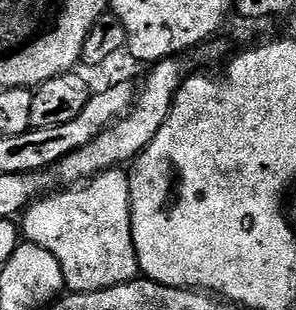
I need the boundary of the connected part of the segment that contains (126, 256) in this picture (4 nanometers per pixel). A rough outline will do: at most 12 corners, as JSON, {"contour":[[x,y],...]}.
{"contour":[[104,170],[23,234],[74,294],[138,277],[129,174]]}

